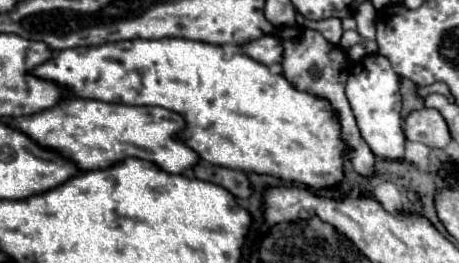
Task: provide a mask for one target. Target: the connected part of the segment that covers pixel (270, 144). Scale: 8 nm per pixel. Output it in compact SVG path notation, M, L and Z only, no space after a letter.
M184 38L108 42L104 46L60 50L52 60L38 66L34 74L64 86L78 98L130 106L162 106L180 112L188 124L180 138L208 164L268 174L312 190L332 190L344 178L344 156L350 152L350 146L342 140L340 118L332 104L322 96L298 90L282 74L272 74L268 66L236 48Z

